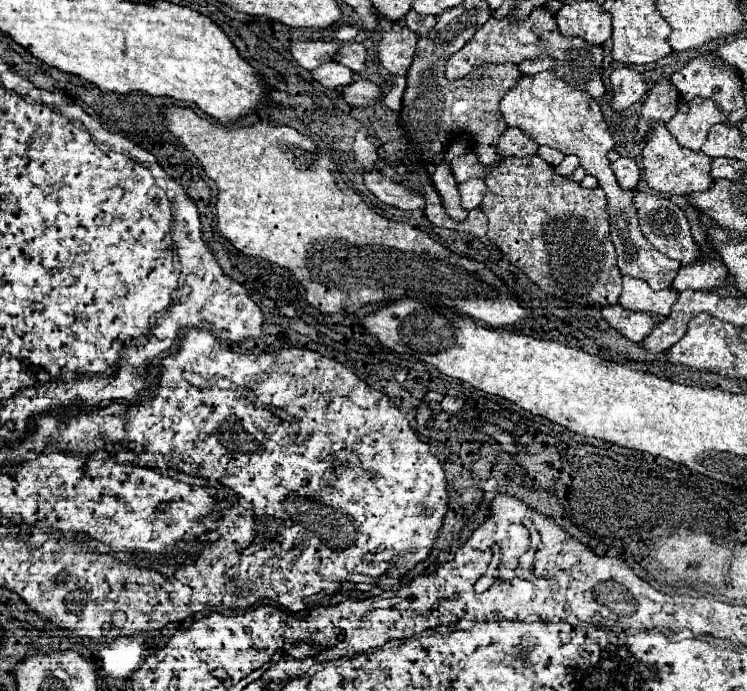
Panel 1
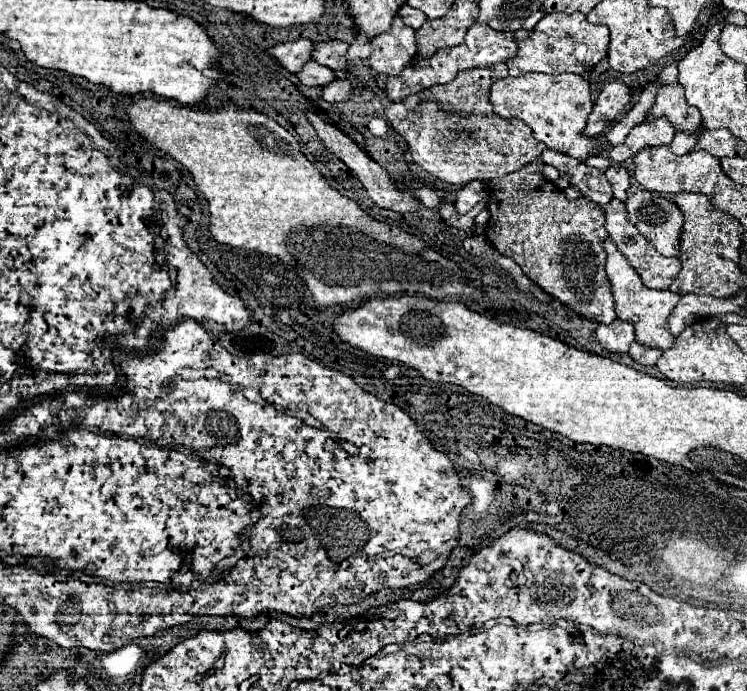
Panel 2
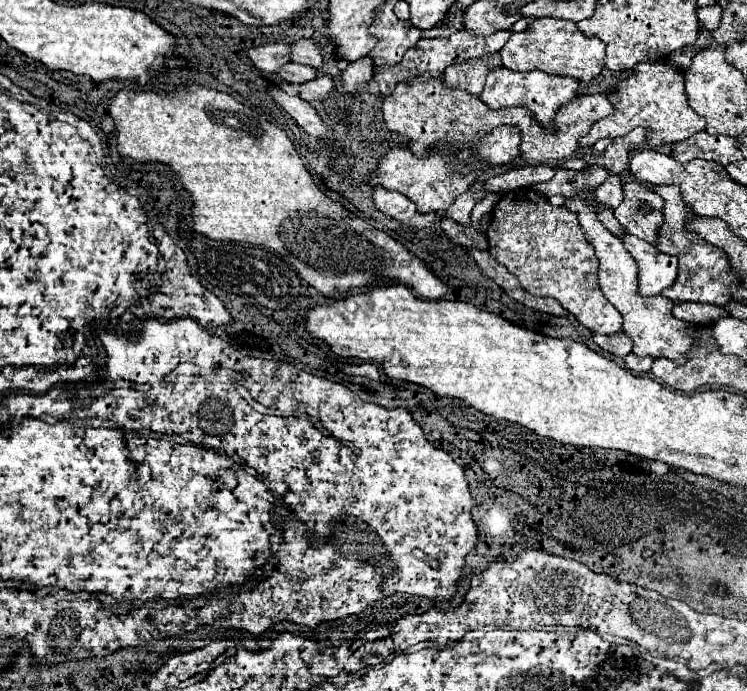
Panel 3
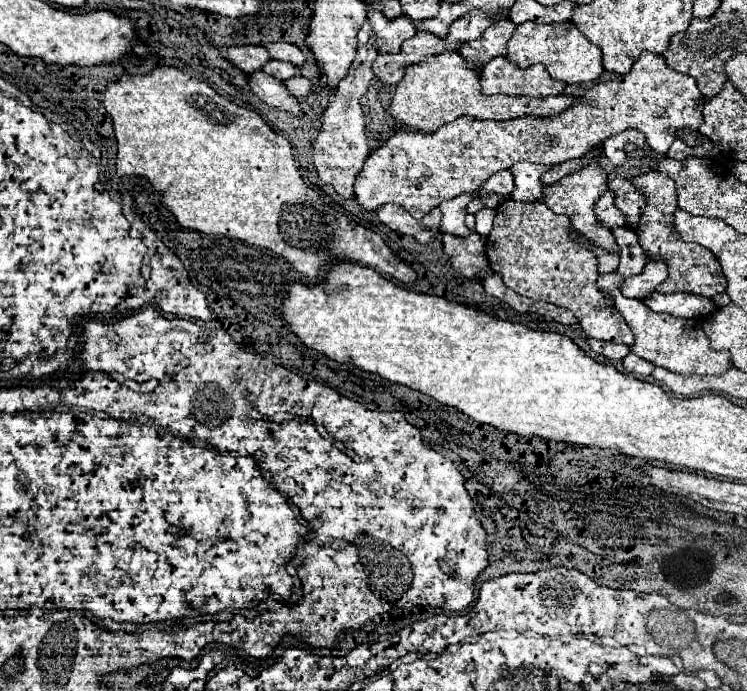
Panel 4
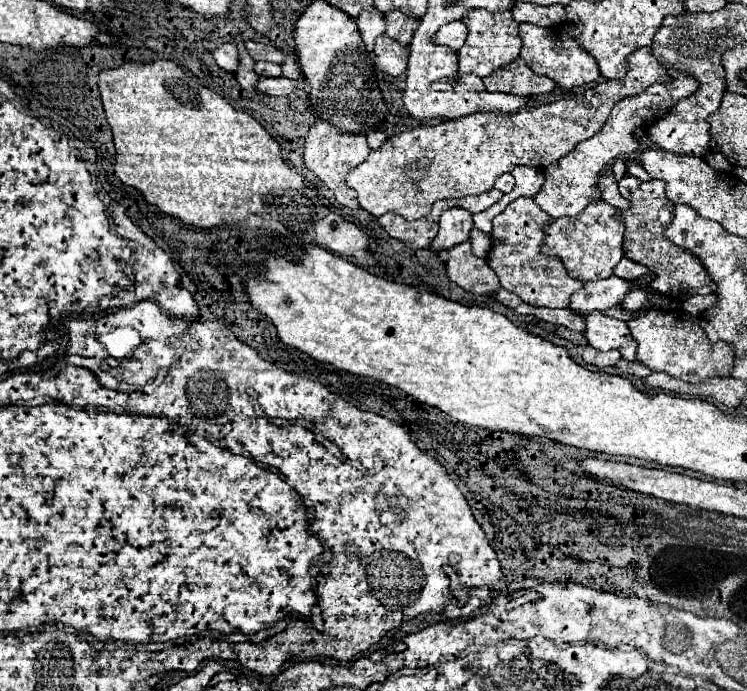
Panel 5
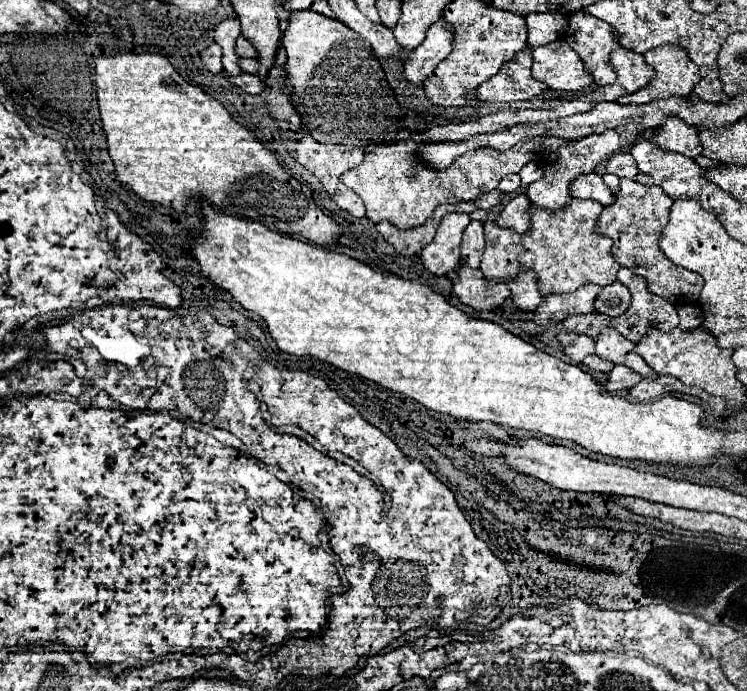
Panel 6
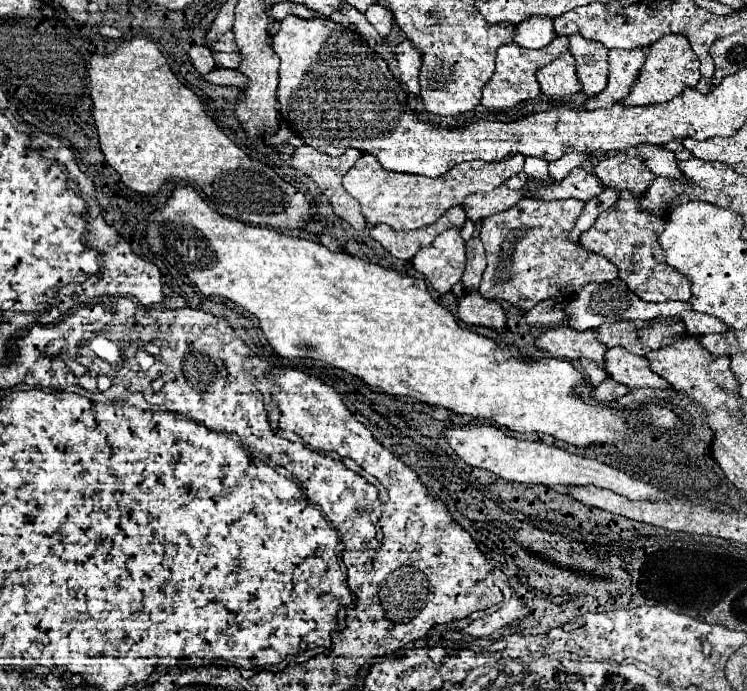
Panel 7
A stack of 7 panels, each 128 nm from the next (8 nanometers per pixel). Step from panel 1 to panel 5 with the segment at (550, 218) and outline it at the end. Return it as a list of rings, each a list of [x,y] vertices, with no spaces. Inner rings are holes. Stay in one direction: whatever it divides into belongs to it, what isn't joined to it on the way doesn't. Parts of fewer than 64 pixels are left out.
[[[518,198],[510,202],[506,210],[494,218],[492,236],[498,238],[500,244],[496,244],[490,250],[488,266],[496,272],[500,284],[508,292],[518,294],[530,306],[568,308],[568,298],[574,290],[582,288],[582,282],[570,278],[560,260],[552,260],[550,256],[544,256],[540,252],[544,238],[542,230],[548,220],[550,216],[544,210],[540,210],[532,198]],[[602,312],[584,316],[586,340],[596,350],[618,350],[624,360],[636,360],[636,342],[624,320],[608,318]]]

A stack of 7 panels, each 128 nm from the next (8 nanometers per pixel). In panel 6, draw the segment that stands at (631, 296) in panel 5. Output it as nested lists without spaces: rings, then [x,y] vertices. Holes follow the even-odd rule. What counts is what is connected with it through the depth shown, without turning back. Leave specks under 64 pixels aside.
[[[614,282],[610,286],[604,286],[596,296],[594,312],[616,318],[628,310],[628,298],[630,298],[630,292],[624,284]]]

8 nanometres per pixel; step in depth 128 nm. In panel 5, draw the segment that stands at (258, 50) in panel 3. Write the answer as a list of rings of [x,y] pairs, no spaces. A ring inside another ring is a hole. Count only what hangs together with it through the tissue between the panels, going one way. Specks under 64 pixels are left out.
[[[222,44],[220,48],[216,48],[212,52],[216,64],[222,68],[222,70],[228,70],[228,72],[234,72],[238,68],[238,52],[236,52],[236,46],[234,44]]]

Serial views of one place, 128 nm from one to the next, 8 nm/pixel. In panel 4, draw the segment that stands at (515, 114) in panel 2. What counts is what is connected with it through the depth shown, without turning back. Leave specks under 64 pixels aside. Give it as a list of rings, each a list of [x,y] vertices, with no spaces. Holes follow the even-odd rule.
[[[506,58],[490,60],[482,74],[480,84],[484,94],[512,94],[512,96],[556,96],[562,94],[566,84],[550,78],[542,64],[518,68]]]

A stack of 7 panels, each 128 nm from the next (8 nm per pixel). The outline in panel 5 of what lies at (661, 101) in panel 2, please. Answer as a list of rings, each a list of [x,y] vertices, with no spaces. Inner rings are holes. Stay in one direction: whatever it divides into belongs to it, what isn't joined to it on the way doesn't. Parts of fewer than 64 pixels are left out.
[[[640,48],[632,52],[632,56],[628,56],[628,72],[624,78],[606,80],[574,98],[560,100],[548,106],[520,108],[520,112],[510,112],[510,114],[504,114],[504,112],[468,114],[468,116],[448,120],[436,126],[422,126],[422,128],[414,128],[402,134],[390,136],[380,148],[372,150],[370,156],[360,166],[348,172],[346,184],[358,192],[360,206],[372,216],[378,218],[386,212],[394,212],[412,222],[416,218],[424,218],[436,200],[478,196],[482,192],[492,190],[496,178],[504,172],[512,172],[516,166],[548,168],[550,164],[558,162],[562,156],[572,152],[572,148],[578,142],[588,140],[592,132],[600,132],[600,130],[586,130],[586,124],[600,128],[608,120],[608,114],[616,102],[620,102],[622,98],[640,94],[654,82],[666,82],[666,80],[670,80],[670,76],[662,68],[662,64],[652,56],[648,48]]]

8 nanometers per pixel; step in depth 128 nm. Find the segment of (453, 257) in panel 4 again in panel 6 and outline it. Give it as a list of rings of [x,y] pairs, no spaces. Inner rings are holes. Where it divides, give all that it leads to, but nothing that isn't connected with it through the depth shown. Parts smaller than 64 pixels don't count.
[[[460,264],[458,270],[456,270],[456,276],[458,278],[456,278],[456,284],[454,284],[454,294],[458,296],[458,300],[462,304],[466,304],[466,306],[470,306],[470,308],[474,308],[478,312],[482,312],[482,310],[496,310],[496,308],[500,308],[506,302],[506,298],[510,298],[510,288],[506,284],[492,284],[492,286],[488,286],[488,280],[484,278],[482,270],[472,270],[466,264]]]

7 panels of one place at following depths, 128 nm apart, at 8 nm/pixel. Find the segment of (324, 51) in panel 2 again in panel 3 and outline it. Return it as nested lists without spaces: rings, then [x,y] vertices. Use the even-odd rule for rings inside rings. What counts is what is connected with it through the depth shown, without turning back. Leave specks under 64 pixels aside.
[[[296,40],[292,42],[292,62],[306,64],[312,68],[322,68],[322,50],[316,46],[314,40]]]

